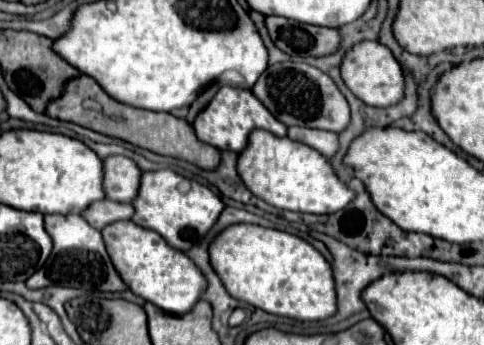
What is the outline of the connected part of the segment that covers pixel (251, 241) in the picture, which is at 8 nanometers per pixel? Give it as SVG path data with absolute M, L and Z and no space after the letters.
M235 224L235 226L225 228L211 242L209 254L211 254L211 266L215 268L215 272L219 272L227 292L231 292L231 296L237 300L243 300L269 314L287 316L287 318L301 320L301 322L325 320L337 312L337 292L335 292L333 268L323 258L323 254L303 238L297 238L281 230L255 226L255 224Z

